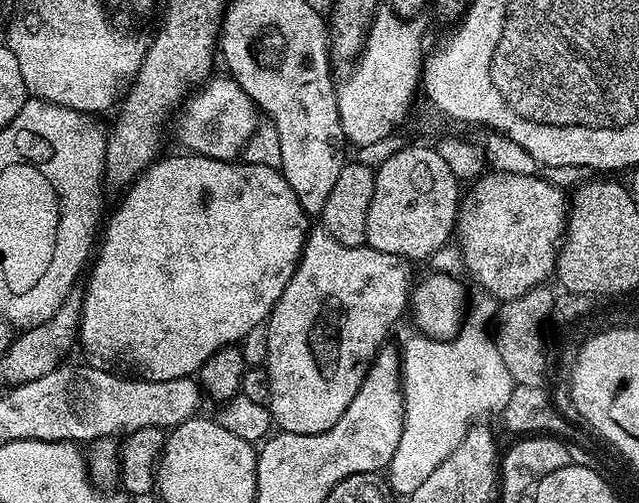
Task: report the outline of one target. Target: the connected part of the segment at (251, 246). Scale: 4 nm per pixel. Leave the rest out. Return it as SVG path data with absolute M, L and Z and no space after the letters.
M180 154L184 156L168 156L157 159L143 174L137 176L128 185L120 205L112 212L102 228L102 235L98 240L98 247L94 252L94 259L90 264L88 288L83 289L84 309L80 311L79 347L84 347L87 363L93 368L107 368L109 370L124 370L133 368L137 377L145 380L169 380L183 376L195 377L200 367L219 348L236 346L254 327L263 325L272 313L272 308L282 298L282 290L290 282L300 265L300 258L304 254L304 243L308 241L310 231L310 217L302 210L302 202L298 202L298 194L290 190L290 182L280 172L279 168L258 166L233 162L231 160L215 160L209 156L195 154Z

